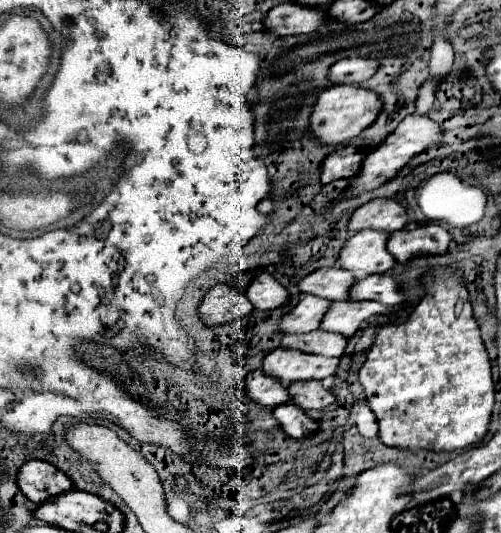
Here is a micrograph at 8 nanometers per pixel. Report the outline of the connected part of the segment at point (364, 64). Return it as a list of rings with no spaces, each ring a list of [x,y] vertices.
[[[373,58],[339,60],[329,68],[327,80],[331,84],[355,84],[355,86],[359,86],[375,74],[377,66],[379,66],[379,62]]]

